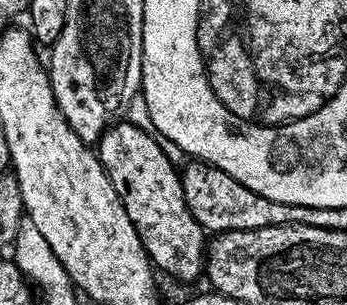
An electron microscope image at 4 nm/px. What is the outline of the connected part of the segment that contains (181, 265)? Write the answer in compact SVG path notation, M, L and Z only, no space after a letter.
M122 119L101 134L95 152L111 179L111 187L115 187L131 223L137 228L150 262L177 281L200 278L205 268L207 233L187 207L181 173L164 153L162 142L154 134Z

